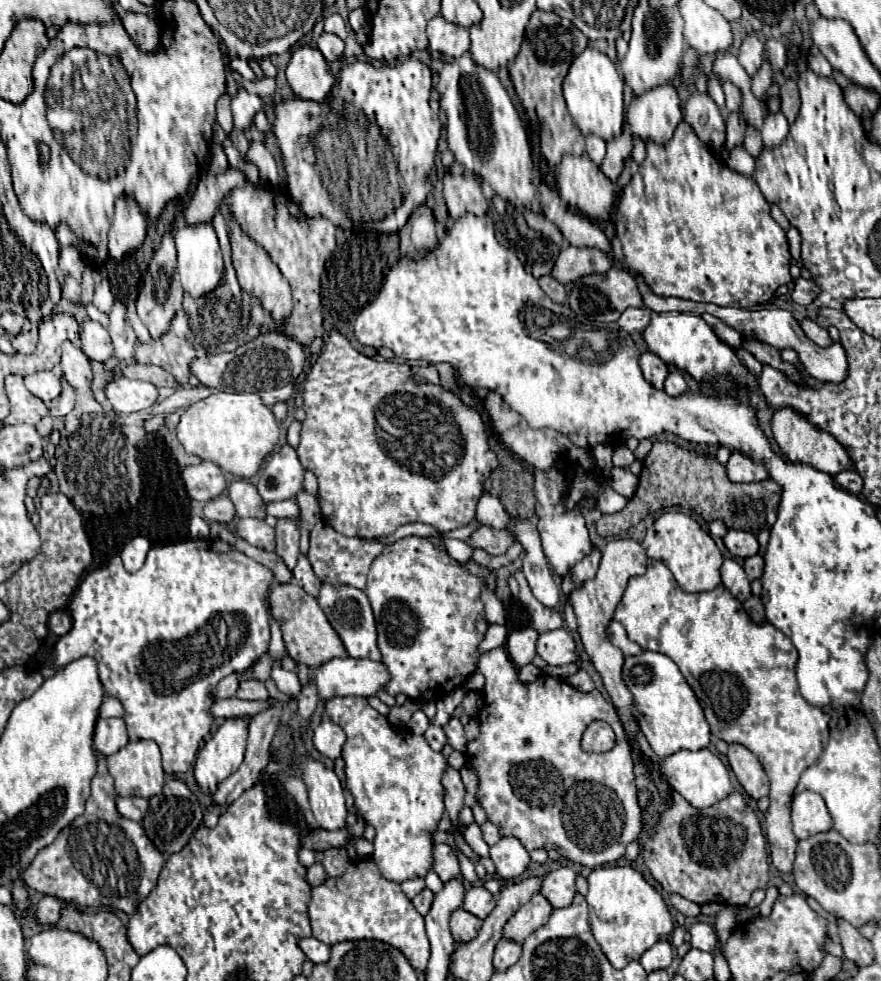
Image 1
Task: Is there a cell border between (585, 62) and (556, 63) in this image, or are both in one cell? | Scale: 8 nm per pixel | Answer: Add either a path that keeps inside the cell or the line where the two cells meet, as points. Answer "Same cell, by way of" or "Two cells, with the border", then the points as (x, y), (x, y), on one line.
Two cells, with the border (585, 138), (570, 117), (563, 96), (562, 83), (564, 77), (568, 74), (572, 61), (589, 46)

